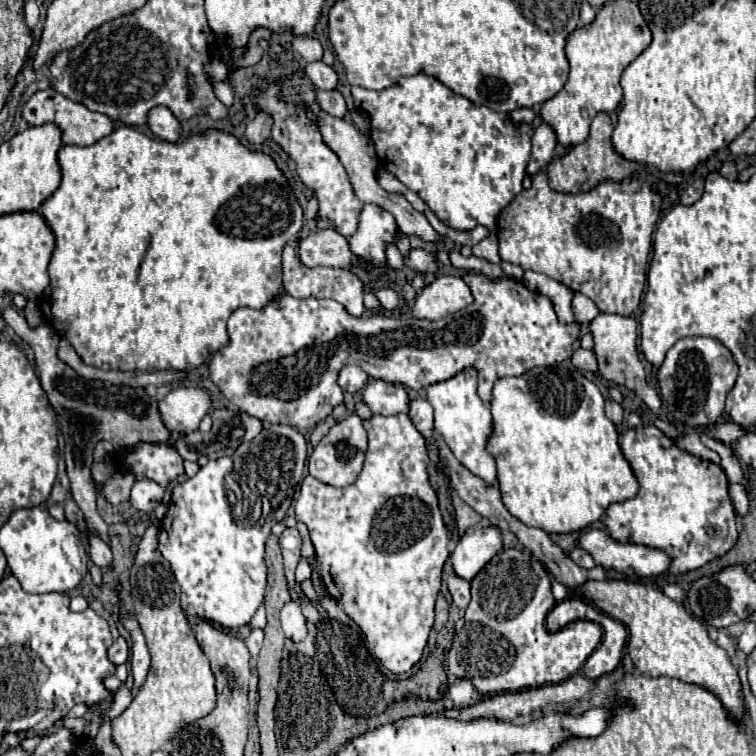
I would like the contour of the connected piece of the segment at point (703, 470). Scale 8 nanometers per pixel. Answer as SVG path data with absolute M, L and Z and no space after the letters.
M644 426L628 430L620 436L620 448L624 458L630 462L632 472L640 484L638 494L632 500L612 504L606 510L606 532L616 542L632 542L648 548L664 550L670 556L670 574L684 574L702 568L710 560L724 556L738 538L736 512L728 494L728 478L724 470L708 460L700 460L684 450L680 450L672 438L660 432L656 426Z

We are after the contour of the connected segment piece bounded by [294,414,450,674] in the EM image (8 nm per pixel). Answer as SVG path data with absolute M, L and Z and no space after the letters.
M374 414L364 422L364 428L368 432L368 452L356 482L346 488L336 488L308 474L300 486L294 510L296 520L304 522L310 530L322 580L330 596L336 598L344 606L344 612L362 628L368 652L390 672L404 674L420 662L434 626L442 566L450 556L448 530L442 522L436 492L428 482L426 466L430 460L422 446L422 434L410 422L408 414Z

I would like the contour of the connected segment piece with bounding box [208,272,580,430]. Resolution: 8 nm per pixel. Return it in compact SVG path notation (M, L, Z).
M466 272L462 276L462 280L470 286L470 292L474 296L474 302L462 310L458 310L456 314L450 314L448 318L444 320L436 320L436 322L430 322L430 320L418 320L418 318L388 318L388 316L362 316L362 318L354 318L350 316L336 300L326 300L326 298L304 298L304 300L298 300L298 298L292 298L288 294L284 294L282 298L278 298L276 302L270 302L268 306L260 308L260 310L252 310L252 308L238 308L230 320L228 320L228 344L224 346L224 350L218 350L212 360L208 362L208 368L210 368L210 380L222 390L222 394L226 396L226 400L230 400L234 406L238 406L240 410L248 412L250 416L262 420L262 422L268 422L268 424L288 424L288 426L294 426L294 428L304 428L304 430L310 430L314 428L318 422L322 422L326 416L332 414L332 410L342 402L342 390L340 386L336 384L336 378L338 378L338 372L342 370L342 366L346 364L356 364L360 366L362 370L368 372L370 378L376 378L376 380L384 380L384 382L392 382L392 384L402 384L410 390L422 390L422 388L428 388L430 384L436 384L436 382L446 382L448 378L460 374L460 370L466 370L466 368L474 368L478 372L478 394L480 394L480 400L484 404L490 404L492 400L492 386L498 378L502 376L520 376L524 374L526 370L534 368L534 366L558 366L560 362L568 360L572 356L572 352L576 350L578 346L578 338L580 338L580 324L572 322L572 324L562 324L556 316L556 310L554 310L554 302L548 298L548 296L542 296L540 292L536 290L530 290L524 282L520 280L514 280L514 278L498 278L498 280L492 280L488 278L486 274L480 274L480 272Z

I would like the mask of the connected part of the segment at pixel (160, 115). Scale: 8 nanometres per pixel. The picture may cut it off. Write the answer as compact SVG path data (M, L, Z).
M154 106L148 114L148 126L160 140L178 142L182 134L182 126L176 116L166 106Z

